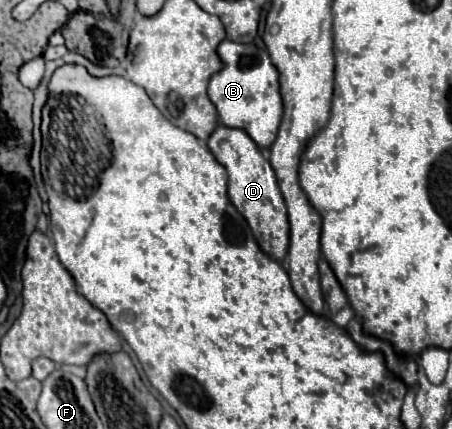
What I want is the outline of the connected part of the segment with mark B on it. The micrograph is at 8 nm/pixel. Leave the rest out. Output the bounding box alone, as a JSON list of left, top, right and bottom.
[209,39,284,147]

